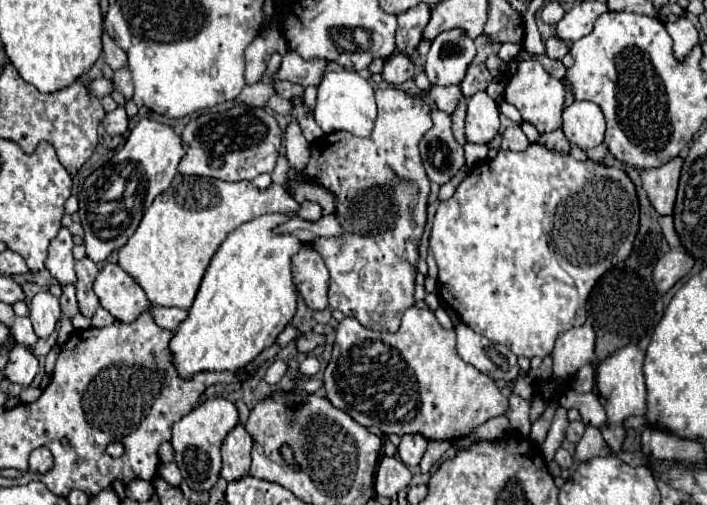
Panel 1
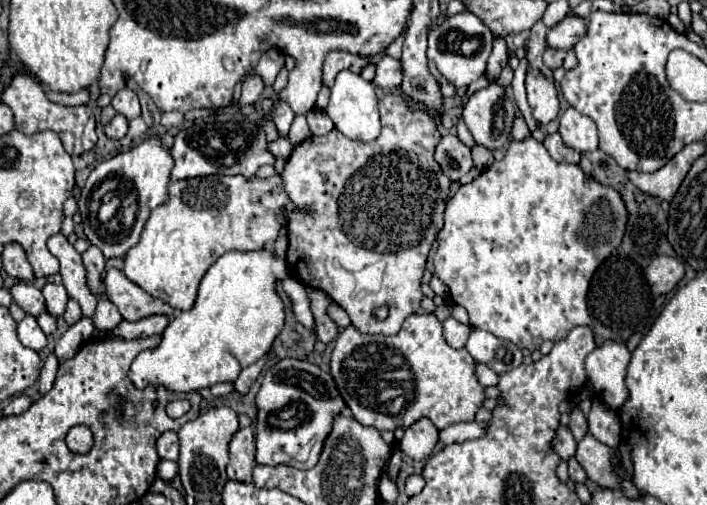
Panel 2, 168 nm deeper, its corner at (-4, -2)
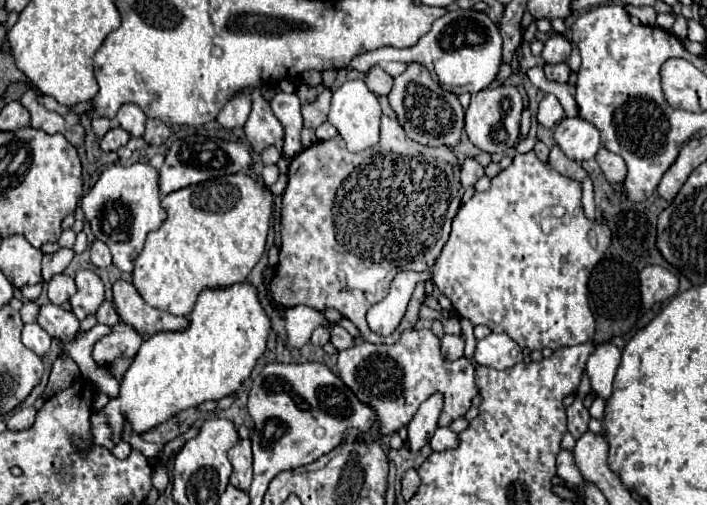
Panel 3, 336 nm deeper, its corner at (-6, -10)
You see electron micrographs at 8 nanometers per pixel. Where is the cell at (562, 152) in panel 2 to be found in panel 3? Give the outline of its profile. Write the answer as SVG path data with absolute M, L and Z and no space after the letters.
M552 146L548 162L550 162L560 174L570 176L570 178L574 178L574 180L578 180L578 182L582 182L584 176L586 176L586 170L582 170L582 166L580 166L578 162L570 160L558 146Z

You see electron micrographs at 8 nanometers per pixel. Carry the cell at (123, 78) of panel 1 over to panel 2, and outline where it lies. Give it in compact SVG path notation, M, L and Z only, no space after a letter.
M130 88L120 90L120 92L112 98L112 106L114 106L114 110L116 110L118 114L124 114L128 120L140 116L138 96L136 96L136 92L132 92Z

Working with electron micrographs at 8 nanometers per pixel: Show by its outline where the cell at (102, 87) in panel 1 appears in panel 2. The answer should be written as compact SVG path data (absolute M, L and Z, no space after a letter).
M48 90L46 96L52 102L62 104L62 106L80 106L80 104L86 104L88 102L88 90L82 90L82 92L76 92L76 94L62 94L62 92Z

